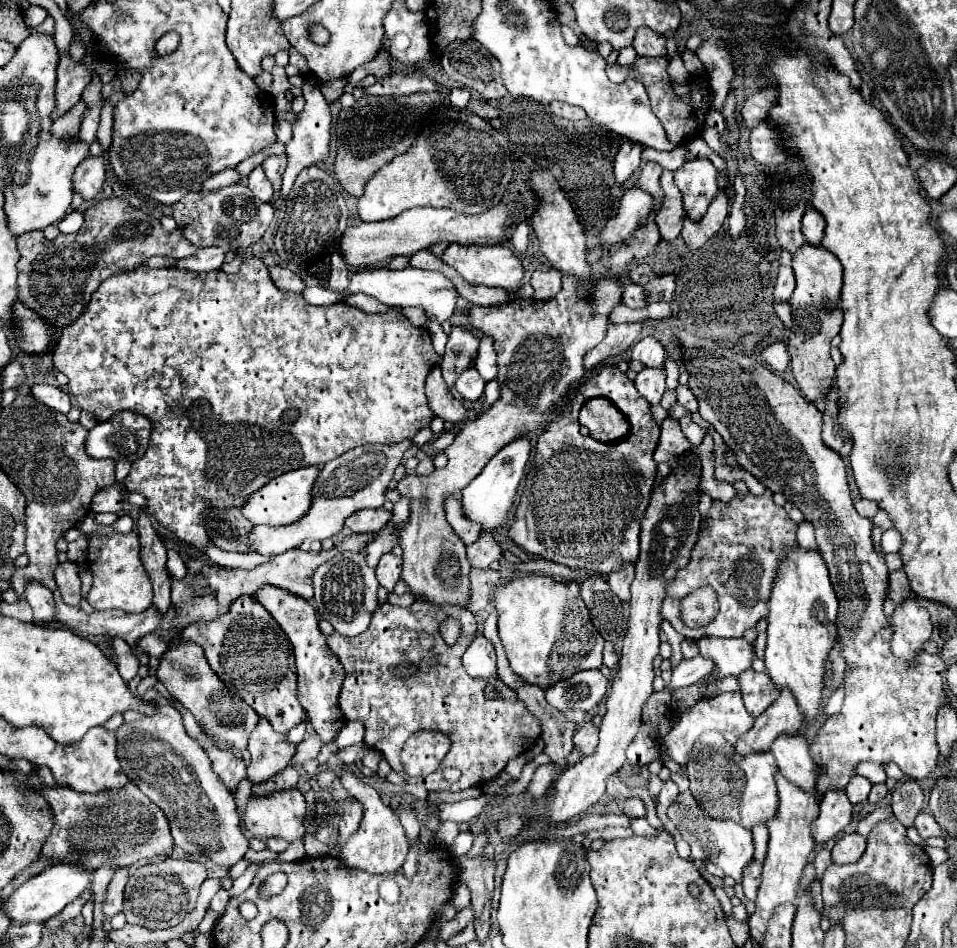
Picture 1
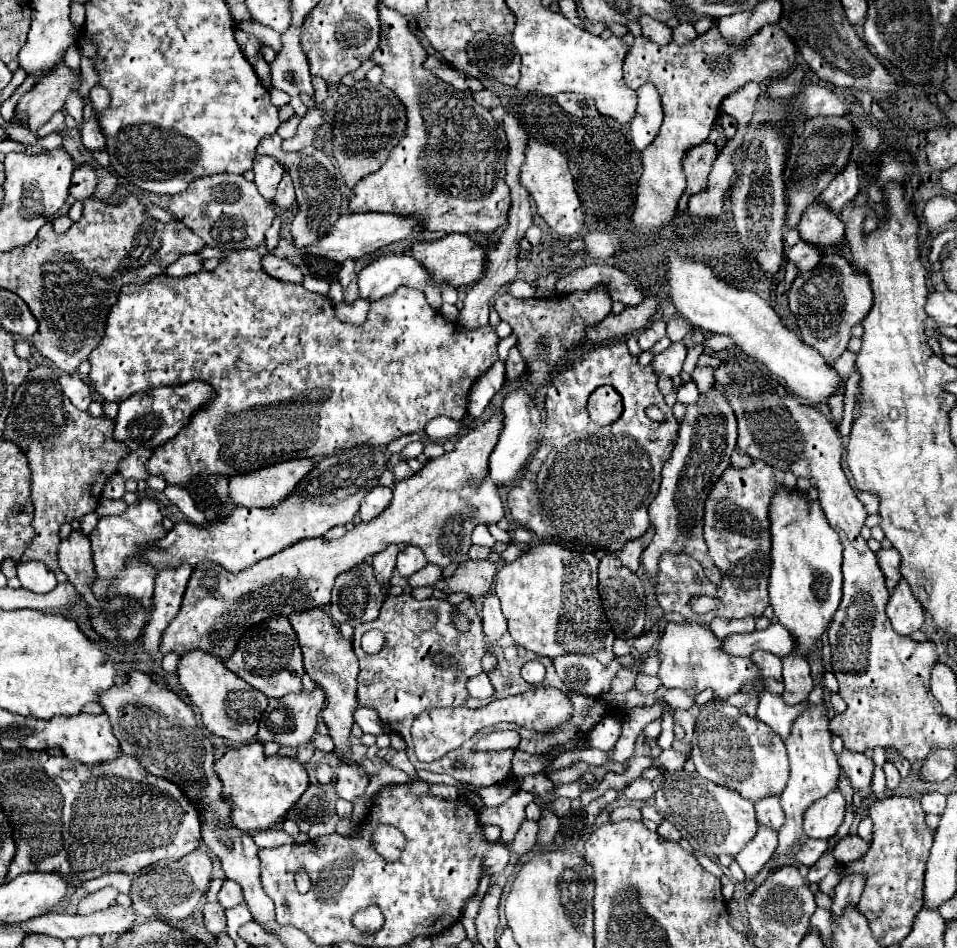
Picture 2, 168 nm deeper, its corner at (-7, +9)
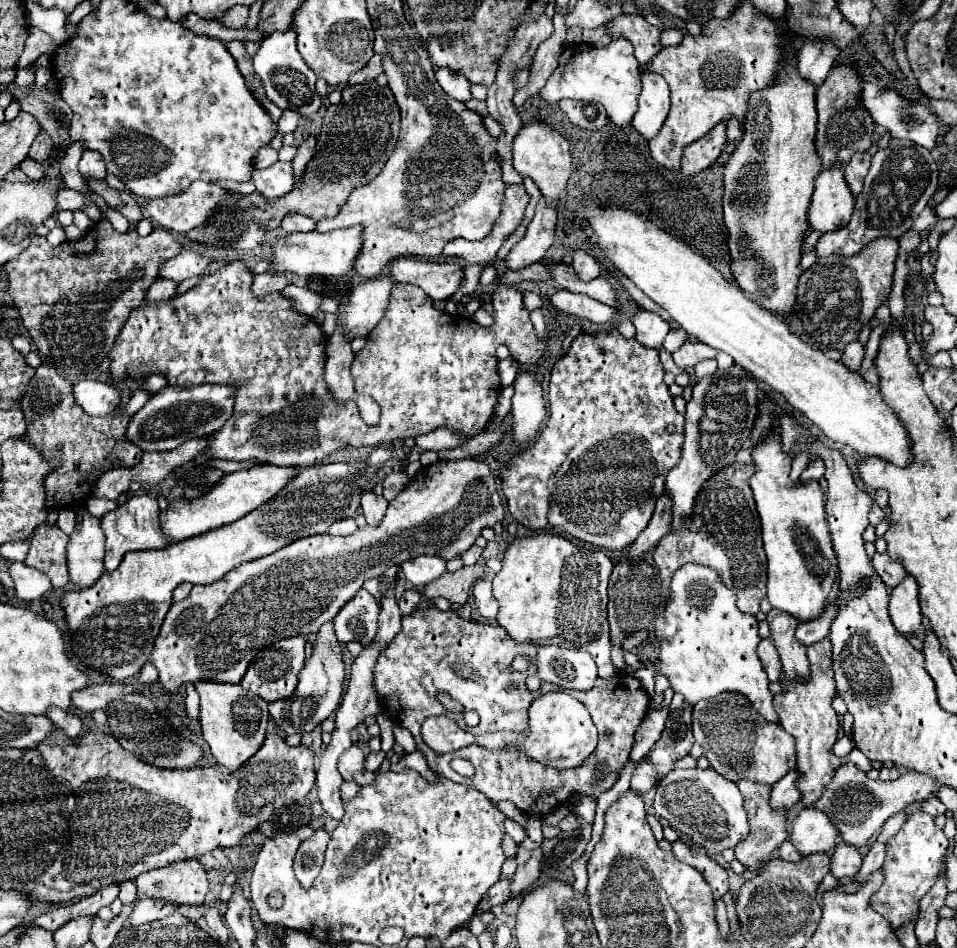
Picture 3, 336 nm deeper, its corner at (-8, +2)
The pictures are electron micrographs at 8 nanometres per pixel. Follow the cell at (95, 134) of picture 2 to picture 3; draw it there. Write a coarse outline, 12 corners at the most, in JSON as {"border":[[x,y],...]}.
{"border":[[84,151],[78,171],[84,179],[106,179],[104,159]]}

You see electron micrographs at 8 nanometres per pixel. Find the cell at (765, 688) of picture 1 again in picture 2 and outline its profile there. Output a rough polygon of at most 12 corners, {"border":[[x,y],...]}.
{"border":[[759,650],[751,662],[765,678],[781,680],[781,658]]}

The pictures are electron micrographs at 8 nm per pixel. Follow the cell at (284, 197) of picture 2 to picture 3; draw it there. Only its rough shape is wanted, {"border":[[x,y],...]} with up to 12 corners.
{"border":[[288,215],[282,221],[286,233],[312,231],[316,223],[308,217]]}

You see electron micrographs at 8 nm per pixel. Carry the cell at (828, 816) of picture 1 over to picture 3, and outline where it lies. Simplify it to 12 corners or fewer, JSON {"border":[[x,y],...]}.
{"border":[[804,807],[790,841],[802,857],[830,851],[836,827],[822,811]]}

